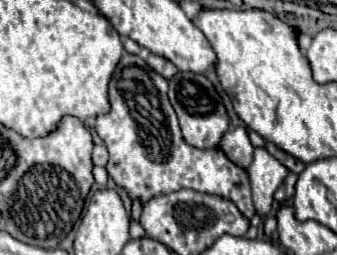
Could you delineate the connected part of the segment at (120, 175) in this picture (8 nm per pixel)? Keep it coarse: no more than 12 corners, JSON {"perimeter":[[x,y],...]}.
{"perimeter":[[123,53],[95,125],[141,205],[179,189],[251,219],[247,171],[183,139],[167,79]]}

